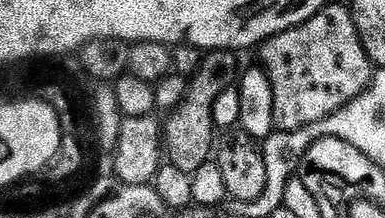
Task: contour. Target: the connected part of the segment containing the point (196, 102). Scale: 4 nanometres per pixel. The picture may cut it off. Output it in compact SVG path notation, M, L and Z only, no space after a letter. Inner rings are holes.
M215 50L206 53L202 58L203 62L200 64L195 76L190 77L184 100L166 117L163 124L163 142L165 145L165 156L170 164L170 167L177 168L181 172L185 172L190 176L196 175L207 162L212 159L215 150L215 126L213 124L213 110L215 102L236 82L239 78L239 64L237 62L238 55L234 51L229 50Z

